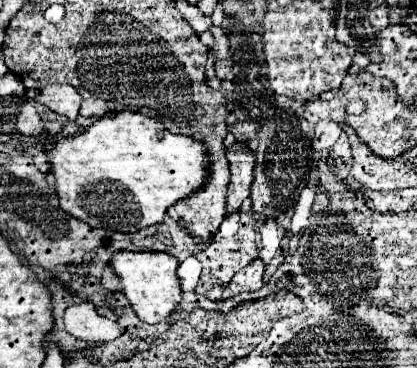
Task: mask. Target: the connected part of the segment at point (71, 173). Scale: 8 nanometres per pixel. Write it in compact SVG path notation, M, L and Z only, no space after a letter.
M108 112L104 116L98 116L84 132L76 132L76 134L68 134L68 136L60 134L56 138L56 142L52 144L52 148L46 150L46 156L48 156L48 164L50 164L48 174L54 176L54 190L56 190L58 198L60 198L60 208L64 212L72 214L74 218L86 222L92 228L106 228L106 230L118 230L118 232L138 232L140 228L146 228L146 226L162 222L168 206L172 206L180 198L186 198L188 194L196 192L196 188L200 188L206 182L206 170L208 170L208 154L206 154L206 148L200 142L196 142L196 140L192 140L188 136L172 134L164 126L160 126L160 122L156 122L154 118L148 118L148 116L140 114L140 112Z

